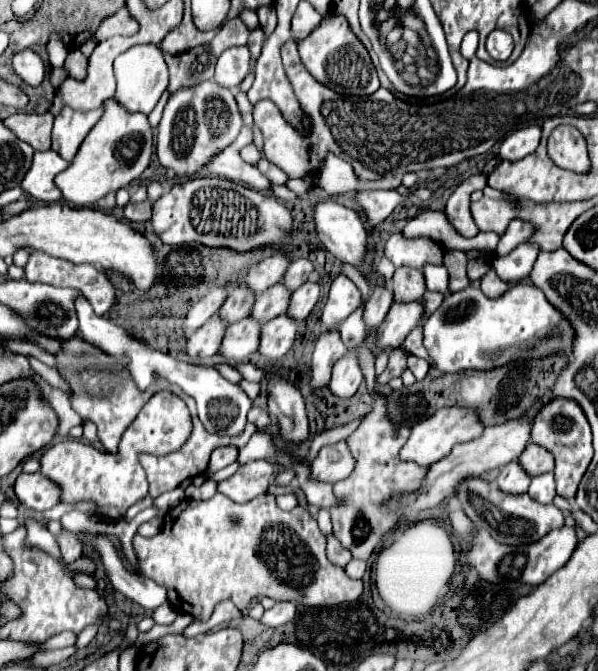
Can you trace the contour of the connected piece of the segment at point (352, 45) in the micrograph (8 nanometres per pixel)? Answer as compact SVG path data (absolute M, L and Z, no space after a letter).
M327 13L321 25L317 25L305 37L305 41L297 41L297 47L307 71L329 89L341 95L371 95L379 89L379 77L371 63L371 57L359 37L349 29L349 23L343 15Z

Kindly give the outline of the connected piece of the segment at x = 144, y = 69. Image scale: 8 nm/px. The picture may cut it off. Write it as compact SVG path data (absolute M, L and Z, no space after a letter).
M135 45L115 59L115 79L117 79L115 99L121 105L125 105L125 109L139 111L139 113L151 113L161 93L169 85L169 69L157 45Z

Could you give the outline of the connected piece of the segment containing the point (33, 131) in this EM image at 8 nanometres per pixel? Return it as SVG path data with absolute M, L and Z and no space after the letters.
M15 113L5 119L5 125L9 125L13 133L17 131L17 137L21 137L21 141L29 143L37 151L45 151L51 147L51 113Z

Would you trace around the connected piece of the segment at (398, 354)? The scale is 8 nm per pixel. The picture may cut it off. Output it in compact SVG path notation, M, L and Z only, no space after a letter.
M397 349L395 353L389 355L389 365L387 365L385 373L381 373L379 377L375 377L375 381L379 385L387 385L389 379L401 377L401 373L405 371L405 367L407 367L407 353L403 349Z

